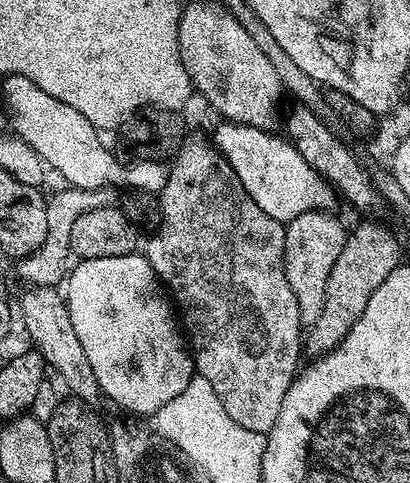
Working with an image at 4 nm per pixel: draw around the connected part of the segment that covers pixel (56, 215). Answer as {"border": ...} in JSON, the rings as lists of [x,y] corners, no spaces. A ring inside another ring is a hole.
{"border":[[[62,187],[54,197],[47,200],[47,239],[39,251],[35,251],[29,257],[20,258],[17,273],[29,287],[48,285],[57,287],[66,280],[67,270],[71,265],[71,227],[79,215],[83,215],[92,209],[108,209],[116,206],[118,190],[112,187],[97,190],[74,189],[72,187]]]}

